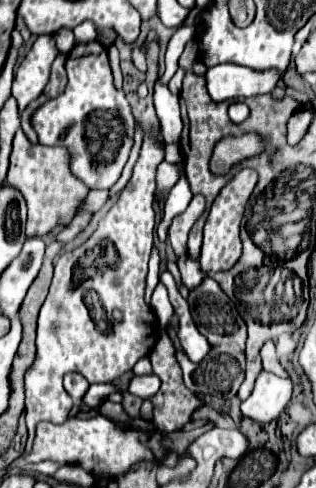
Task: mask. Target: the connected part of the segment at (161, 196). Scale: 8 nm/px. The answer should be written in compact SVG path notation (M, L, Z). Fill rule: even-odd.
M161 162L157 166L157 174L155 174L155 182L157 182L157 190L155 190L155 202L163 202L167 200L169 190L173 188L173 184L177 184L177 180L181 178L181 168L177 164L169 164L169 162Z

